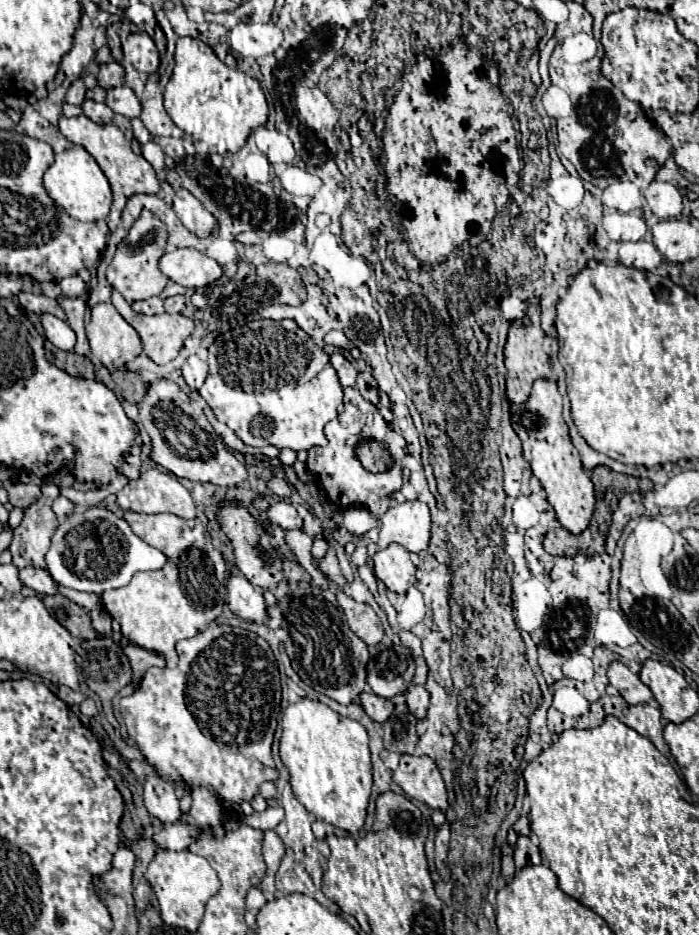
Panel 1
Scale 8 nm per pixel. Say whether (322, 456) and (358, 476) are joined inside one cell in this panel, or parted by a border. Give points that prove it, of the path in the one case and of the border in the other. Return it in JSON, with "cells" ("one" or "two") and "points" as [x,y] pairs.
{"cells":"one","points":[[322,457]]}

